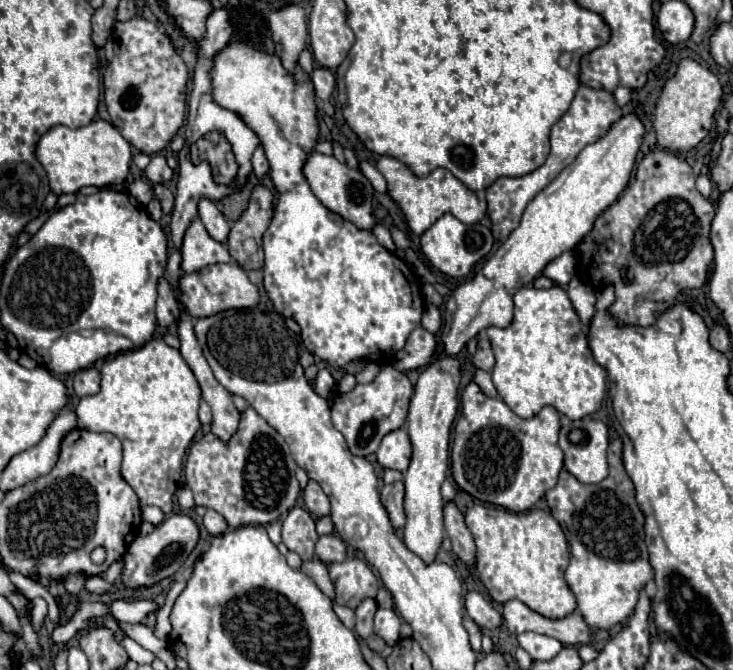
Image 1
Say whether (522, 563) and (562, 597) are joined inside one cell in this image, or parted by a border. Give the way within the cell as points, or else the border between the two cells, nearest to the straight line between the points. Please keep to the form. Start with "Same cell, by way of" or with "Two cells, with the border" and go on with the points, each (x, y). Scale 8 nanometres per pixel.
Same cell, by way of (536, 572), (550, 592)

